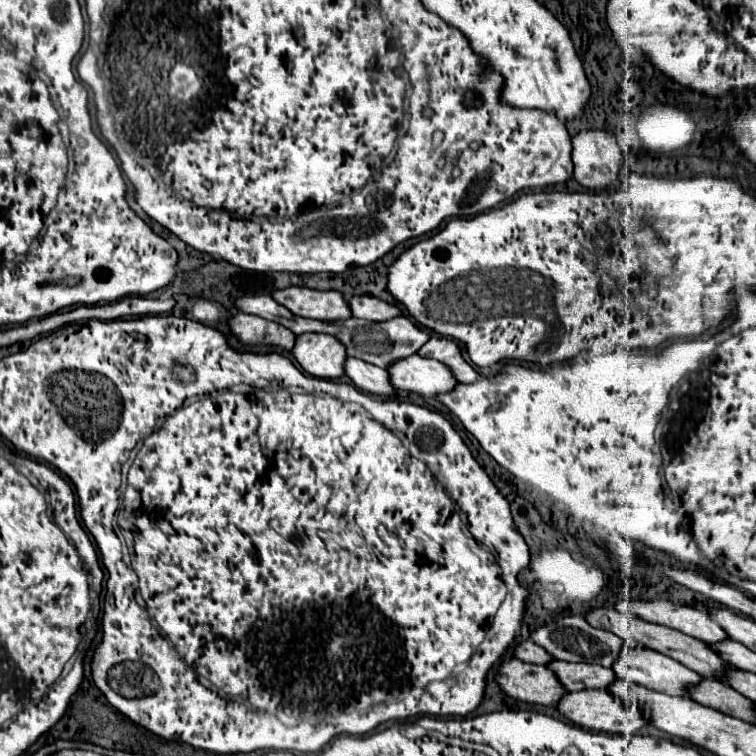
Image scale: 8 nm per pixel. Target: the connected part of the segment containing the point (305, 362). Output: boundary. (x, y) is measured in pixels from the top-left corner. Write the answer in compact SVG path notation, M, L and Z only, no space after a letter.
M301 334L297 336L293 356L305 372L317 378L335 380L343 376L343 360L347 360L345 346L329 334Z

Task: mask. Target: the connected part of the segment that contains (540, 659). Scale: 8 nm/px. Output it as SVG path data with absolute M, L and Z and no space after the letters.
M525 640L519 646L515 646L515 658L523 660L523 662L531 662L531 664L547 664L553 662L555 658L551 658L551 654L547 654L547 650L543 650L539 644Z

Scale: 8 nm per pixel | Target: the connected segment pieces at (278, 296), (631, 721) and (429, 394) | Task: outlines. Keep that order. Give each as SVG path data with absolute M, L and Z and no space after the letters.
M289 286L285 290L275 290L271 294L279 304L283 302L285 308L289 308L297 316L305 318L317 318L317 320L345 320L351 318L351 308L347 306L347 300L337 290L311 290L311 288L299 288Z
M583 690L583 692L569 692L563 696L563 700L557 706L571 722L575 722L581 728L595 730L595 732L609 732L609 734L635 734L639 728L649 724L647 714L643 714L643 708L639 708L635 702L623 708L623 702L615 698L609 690Z
M419 354L397 360L389 368L391 384L399 390L407 390L419 394L423 398L437 398L439 394L447 394L455 390L459 382L451 374L449 366L433 358L423 358Z

